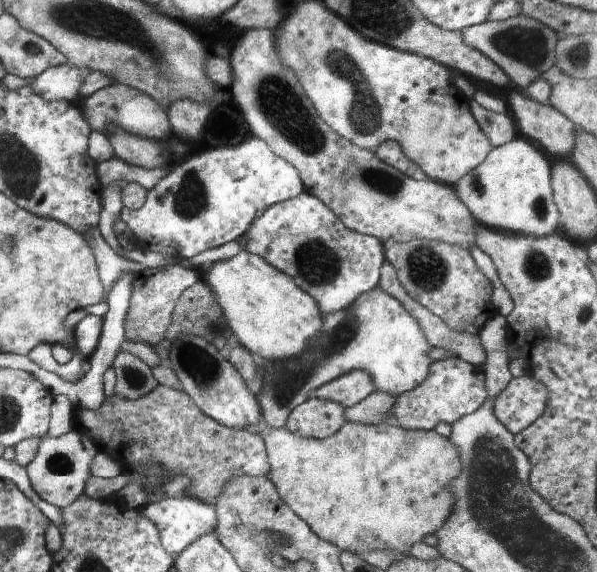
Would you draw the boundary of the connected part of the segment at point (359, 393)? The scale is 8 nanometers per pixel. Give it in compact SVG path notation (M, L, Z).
M354 369L344 373L334 381L318 387L314 393L316 398L332 399L345 407L352 407L374 393L374 381L364 369Z

